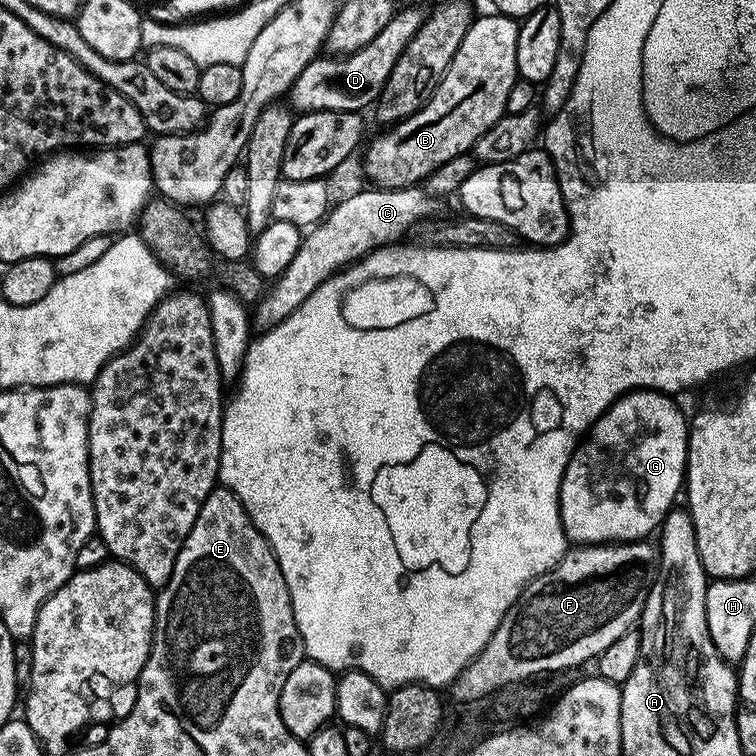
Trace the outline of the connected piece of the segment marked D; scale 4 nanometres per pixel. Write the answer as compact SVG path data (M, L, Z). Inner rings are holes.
M401 7L396 15L386 22L382 34L374 38L362 50L351 52L349 56L321 54L310 61L306 70L298 74L292 87L286 93L286 100L297 113L305 112L358 112L364 108L371 109L380 97L382 86L386 86L386 78L390 78L390 70L394 70L394 62L406 50L410 38L418 34L425 13L416 8ZM289 100L289 101L288 101Z

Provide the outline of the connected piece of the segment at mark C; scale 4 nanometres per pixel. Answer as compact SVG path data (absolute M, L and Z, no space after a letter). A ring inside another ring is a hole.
M368 186L350 198L337 201L329 207L327 216L301 239L298 254L294 254L290 266L271 281L268 293L254 308L254 324L267 330L281 324L322 282L338 271L368 255L375 247L387 246L403 239L408 231L437 215L441 201L427 187L378 188Z

